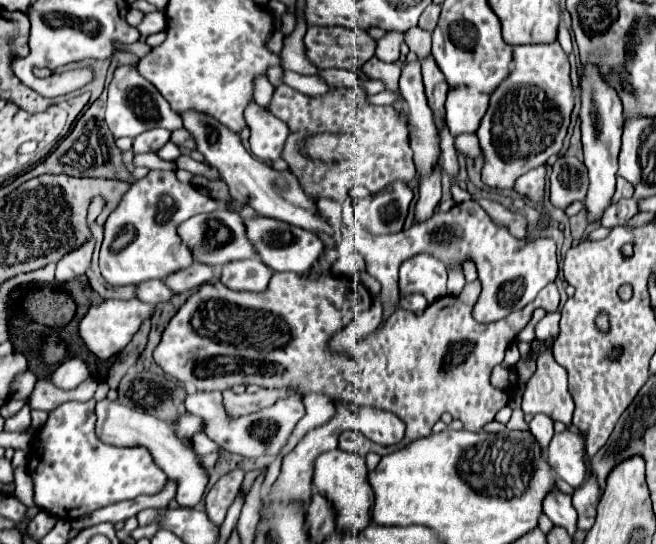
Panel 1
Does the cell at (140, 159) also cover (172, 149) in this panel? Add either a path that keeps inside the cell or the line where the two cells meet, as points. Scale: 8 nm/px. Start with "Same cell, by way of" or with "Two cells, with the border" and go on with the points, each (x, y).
Two cells, with the border (157, 153), (157, 156), (159, 156), (159, 158), (162, 158), (163, 160), (175, 161)

